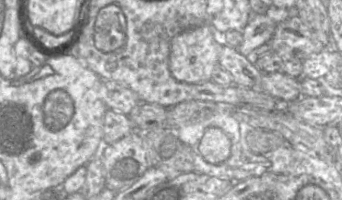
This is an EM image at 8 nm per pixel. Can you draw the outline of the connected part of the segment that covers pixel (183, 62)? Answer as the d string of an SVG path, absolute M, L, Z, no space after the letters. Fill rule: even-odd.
M208 26L189 29L175 36L170 43L169 69L172 76L185 83L202 83L211 81L213 72L219 66L219 54L222 46L222 36Z

